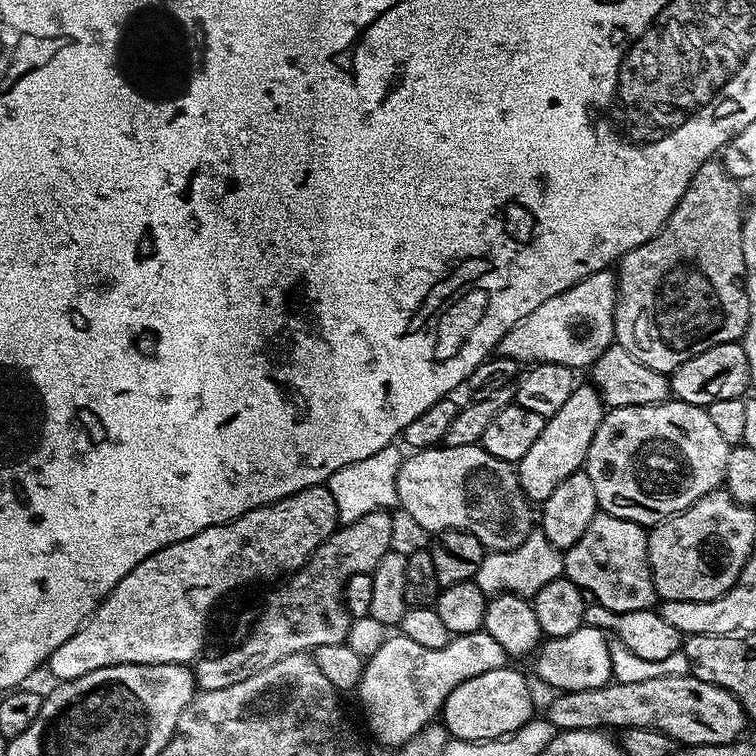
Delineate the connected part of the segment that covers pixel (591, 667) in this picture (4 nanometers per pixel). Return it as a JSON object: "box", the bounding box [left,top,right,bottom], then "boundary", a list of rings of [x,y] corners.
{"box":[534,624,613,693],"boundary":[[[589,624],[574,630],[574,634],[545,639],[534,653],[536,676],[557,693],[588,691],[606,687],[613,679],[609,637],[600,628]]]}

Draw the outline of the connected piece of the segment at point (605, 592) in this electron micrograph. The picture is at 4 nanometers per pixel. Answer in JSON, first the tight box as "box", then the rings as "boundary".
{"box":[564,511,658,610],"boundary":[[[597,511],[590,526],[586,526],[586,534],[564,552],[564,576],[575,582],[595,603],[606,606],[606,610],[646,610],[658,600],[648,561],[645,525],[626,522],[626,518],[614,518],[605,512]]]}

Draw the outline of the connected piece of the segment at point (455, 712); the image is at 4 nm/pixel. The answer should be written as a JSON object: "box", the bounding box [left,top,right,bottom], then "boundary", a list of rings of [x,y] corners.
{"box":[442,666,533,740],"boundary":[[[513,666],[478,674],[462,686],[454,686],[442,709],[442,723],[449,737],[457,740],[497,740],[533,719],[532,692],[528,680]]]}

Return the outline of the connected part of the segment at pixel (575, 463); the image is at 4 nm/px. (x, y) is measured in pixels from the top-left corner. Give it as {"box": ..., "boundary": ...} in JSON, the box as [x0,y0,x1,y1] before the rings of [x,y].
{"box":[515,383,606,502],"boundary":[[[581,383],[566,398],[566,403],[558,409],[558,414],[547,417],[544,421],[542,434],[534,441],[534,446],[522,454],[522,458],[515,465],[516,477],[524,497],[529,502],[542,502],[558,490],[558,485],[570,474],[581,471],[584,459],[588,457],[590,442],[602,422],[606,409],[604,399],[596,393],[591,383]]]}

